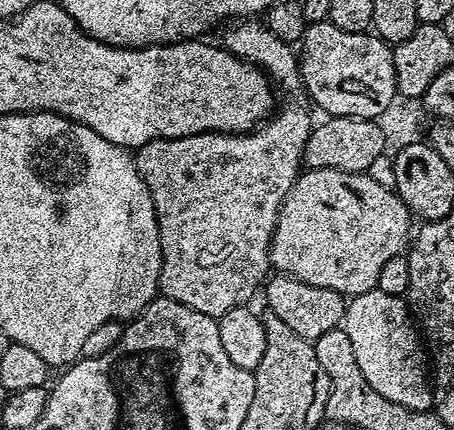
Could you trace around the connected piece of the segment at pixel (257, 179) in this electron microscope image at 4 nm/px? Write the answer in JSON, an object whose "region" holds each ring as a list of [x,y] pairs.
{"region":[[[245,18],[229,28],[232,29],[225,34],[223,47],[236,59],[263,68],[278,88],[280,83],[285,96],[284,100],[282,96],[278,111],[247,134],[200,132],[197,136],[186,138],[151,140],[134,156],[140,177],[150,190],[150,198],[154,198],[158,218],[164,259],[160,271],[160,292],[174,302],[182,302],[182,306],[190,306],[190,310],[198,310],[198,314],[217,318],[235,308],[245,307],[248,299],[261,291],[270,272],[268,252],[276,232],[276,219],[286,194],[302,171],[306,142],[314,127],[314,119],[308,113],[310,100],[302,87],[300,61],[293,45],[279,40],[268,29],[267,23],[256,18]]]}

